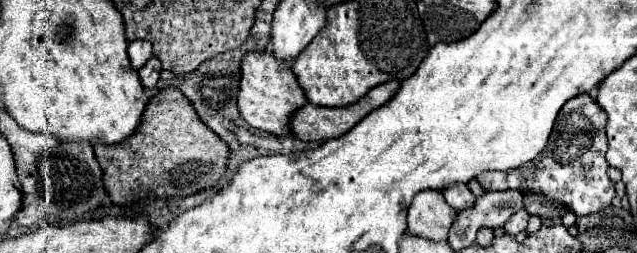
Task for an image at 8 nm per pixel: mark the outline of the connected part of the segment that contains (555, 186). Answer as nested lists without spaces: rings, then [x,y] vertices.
[[[588,93],[576,95],[560,109],[546,151],[542,151],[538,159],[522,165],[518,171],[486,171],[476,179],[484,191],[518,189],[524,195],[542,193],[566,205],[576,215],[590,215],[602,211],[610,207],[610,201],[616,195],[614,183],[606,175],[606,121],[606,111],[598,107],[598,103]]]

